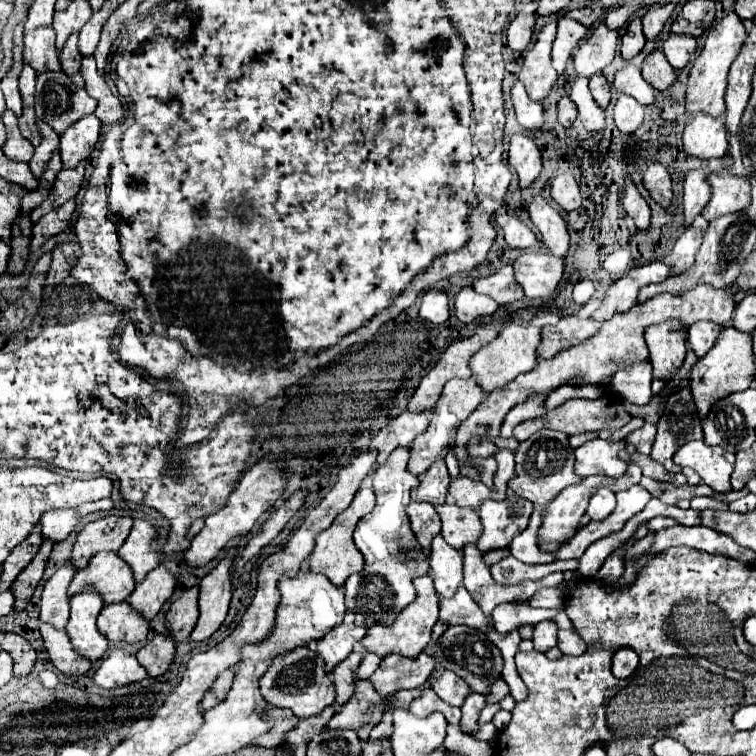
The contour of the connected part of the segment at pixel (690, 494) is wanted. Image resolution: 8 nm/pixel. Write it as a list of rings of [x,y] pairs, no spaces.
[[[646,476],[640,480],[640,486],[644,486],[654,498],[662,500],[664,504],[676,504],[682,498],[692,500],[694,496],[710,496],[710,498],[716,498],[716,500],[732,502],[732,500],[738,500],[738,498],[742,498],[742,496],[748,494],[748,488],[742,488],[740,492],[732,490],[732,492],[726,492],[726,494],[718,494],[718,492],[714,492],[706,484],[698,484],[698,486],[674,486],[670,482],[656,482],[656,480],[646,478]]]

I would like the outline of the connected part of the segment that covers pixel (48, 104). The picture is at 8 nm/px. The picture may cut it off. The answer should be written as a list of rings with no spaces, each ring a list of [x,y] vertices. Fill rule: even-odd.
[[[64,72],[36,76],[36,116],[48,122],[58,134],[96,110],[96,100],[74,86]]]

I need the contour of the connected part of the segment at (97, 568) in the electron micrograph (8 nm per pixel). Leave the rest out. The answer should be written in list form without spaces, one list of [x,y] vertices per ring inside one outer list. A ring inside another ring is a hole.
[[[100,552],[84,570],[74,576],[68,588],[68,596],[72,598],[72,594],[78,594],[80,590],[84,590],[84,586],[92,586],[92,590],[96,590],[104,598],[106,606],[124,602],[134,590],[134,578],[130,566],[120,560],[116,552]]]

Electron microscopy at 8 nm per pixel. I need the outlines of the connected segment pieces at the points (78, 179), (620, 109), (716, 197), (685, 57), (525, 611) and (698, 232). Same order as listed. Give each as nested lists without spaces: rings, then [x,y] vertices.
[[[80,162],[76,168],[72,170],[60,170],[56,184],[52,186],[52,192],[48,194],[48,198],[44,200],[44,204],[36,210],[32,210],[30,220],[36,224],[44,214],[48,214],[50,210],[62,206],[68,198],[76,198],[80,186],[84,180],[84,162]]]
[[[618,96],[614,106],[614,122],[620,132],[632,134],[644,120],[644,106],[630,96]]]
[[[714,174],[710,176],[710,186],[712,186],[712,198],[708,206],[702,210],[702,216],[706,220],[740,212],[750,206],[748,178],[736,178],[736,174]]]
[[[672,34],[666,42],[664,42],[664,54],[668,58],[668,62],[672,64],[674,70],[682,70],[692,54],[696,52],[696,38],[690,38],[690,36],[678,36],[678,34]]]
[[[500,604],[492,612],[494,628],[500,634],[506,634],[524,624],[536,625],[544,620],[552,620],[561,608],[543,609],[527,605]]]
[[[692,224],[688,226],[688,230],[684,230],[684,234],[678,238],[676,246],[672,248],[672,252],[664,258],[666,266],[672,266],[672,276],[682,274],[684,270],[688,270],[694,262],[694,254],[700,248],[702,242],[702,234],[708,228],[708,224]]]

